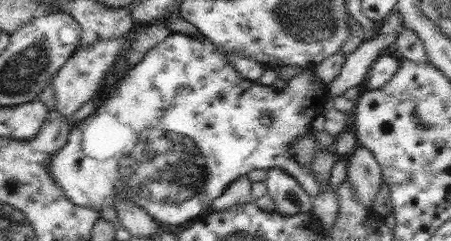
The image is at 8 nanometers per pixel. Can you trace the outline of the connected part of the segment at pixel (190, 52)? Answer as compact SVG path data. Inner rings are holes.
M172 32L164 41L150 48L141 62L128 69L126 74L117 82L117 86L102 98L104 101L101 106L96 108L92 114L84 116L80 123L82 131L81 149L84 156L64 156L60 152L54 153L54 157L50 159L50 174L62 187L64 195L78 206L86 206L101 211L104 205L110 205L116 210L115 204L117 202L134 202L138 207L146 209L146 213L150 214L150 217L154 217L156 222L163 222L167 225L182 224L188 222L188 220L194 220L200 214L205 214L209 211L212 202L224 193L224 190L231 182L256 169L268 171L270 168L278 168L286 170L286 174L290 174L292 178L295 178L296 182L314 198L320 192L320 183L314 178L314 172L311 168L302 166L298 162L298 158L294 158L290 153L290 147L292 147L292 141L296 141L306 131L311 130L312 121L318 114L321 114L321 108L327 97L327 85L316 74L313 66L310 67L310 70L294 76L289 82L288 88L280 91L272 85L264 85L257 80L253 81L242 77L240 72L237 72L234 68L230 57L225 55L221 46L214 45L210 39L204 37L202 40L202 38L192 35Z

